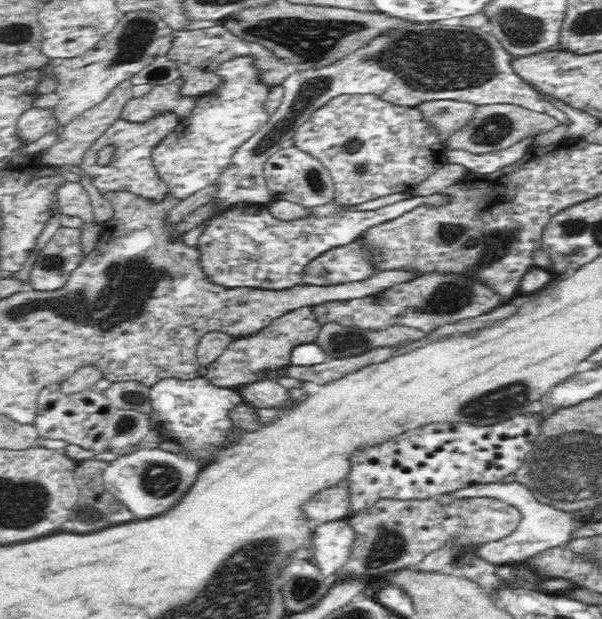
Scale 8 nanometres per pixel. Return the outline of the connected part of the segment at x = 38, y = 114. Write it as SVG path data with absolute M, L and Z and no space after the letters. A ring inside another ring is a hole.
M31 108L19 118L19 140L23 140L25 146L33 144L41 140L45 134L59 132L59 124L61 122L55 116L55 108Z

